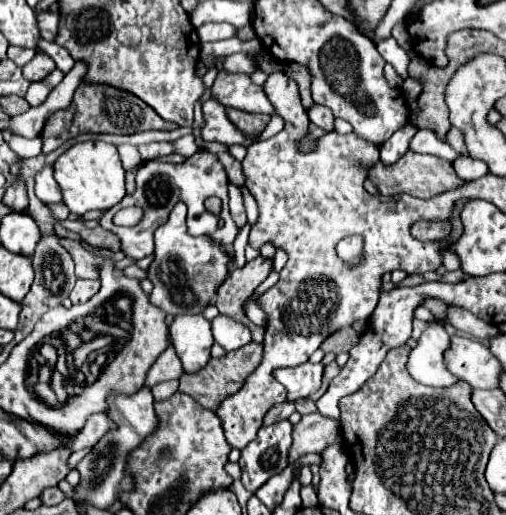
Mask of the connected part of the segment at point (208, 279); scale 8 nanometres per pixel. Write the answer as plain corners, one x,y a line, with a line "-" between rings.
177,203
169,219
155,231
155,253
147,271
153,283
149,299
155,307
173,317
183,313
203,313
217,295
217,287
227,279
231,265
233,251
223,247
223,243
215,243
215,239
207,239
207,235
193,237
187,233
185,203

